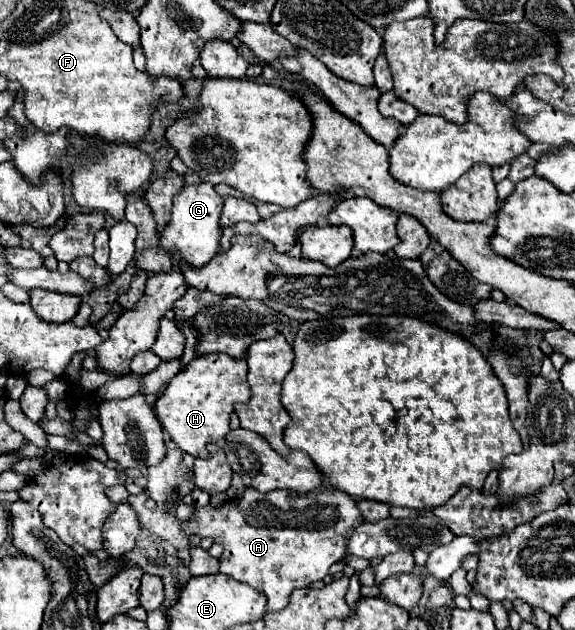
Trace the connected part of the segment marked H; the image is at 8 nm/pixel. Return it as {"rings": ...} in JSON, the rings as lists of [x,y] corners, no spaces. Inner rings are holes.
{"rings":[[[204,354],[194,358],[180,374],[176,374],[162,398],[154,404],[164,430],[176,446],[196,458],[208,458],[206,444],[222,440],[230,432],[230,416],[236,404],[250,400],[248,364],[244,358],[230,358],[226,354]]]}

